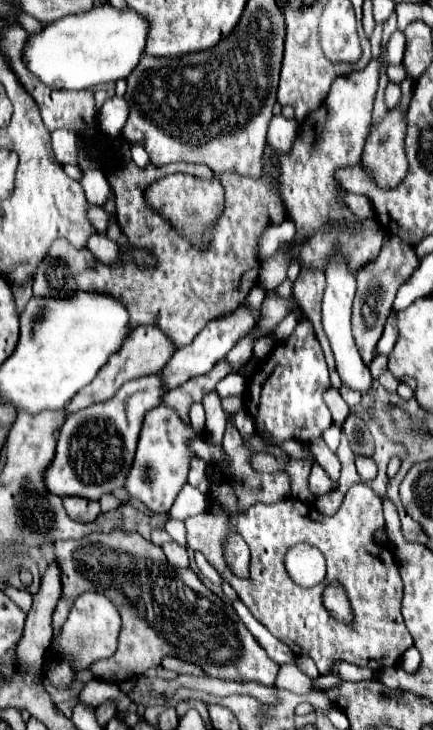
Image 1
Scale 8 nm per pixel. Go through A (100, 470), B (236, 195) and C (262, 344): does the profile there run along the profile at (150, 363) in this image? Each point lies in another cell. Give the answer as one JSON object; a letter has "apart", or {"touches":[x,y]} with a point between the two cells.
{"A":{"touches":[114,395]},"B":{"touches":[160,330]},"C":"apart"}

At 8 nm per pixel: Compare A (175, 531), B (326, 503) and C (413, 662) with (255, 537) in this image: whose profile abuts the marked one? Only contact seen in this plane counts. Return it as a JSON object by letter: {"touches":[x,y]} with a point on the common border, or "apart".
{"A":{"touches":[185,532]},"B":{"touches":[329,515]},"C":{"touches":[404,651]}}

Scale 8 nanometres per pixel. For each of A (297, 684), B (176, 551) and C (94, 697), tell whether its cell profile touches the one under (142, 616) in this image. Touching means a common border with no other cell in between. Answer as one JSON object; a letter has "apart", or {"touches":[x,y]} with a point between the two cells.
{"A":{"touches":[277,674]},"B":{"touches":[169,562]},"C":{"touches":[107,680]}}

